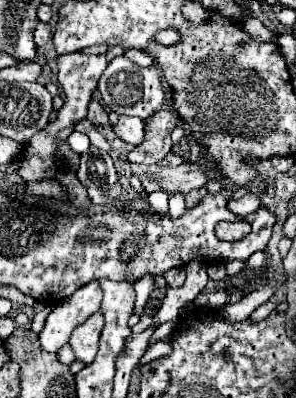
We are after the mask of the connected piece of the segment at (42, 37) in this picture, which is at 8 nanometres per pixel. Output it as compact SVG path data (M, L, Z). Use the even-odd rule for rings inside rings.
M38 23L36 31L34 31L34 41L36 41L36 45L38 45L38 47L44 47L50 39L52 39L50 25L48 25L48 23Z

